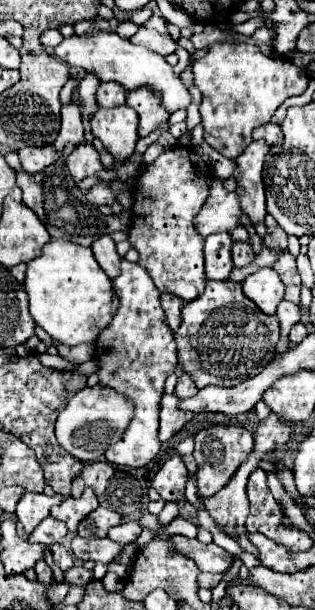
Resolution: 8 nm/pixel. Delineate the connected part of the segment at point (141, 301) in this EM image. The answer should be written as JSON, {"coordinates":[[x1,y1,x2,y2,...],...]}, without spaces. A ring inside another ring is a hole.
{"coordinates":[[121,261,121,275,113,281,113,289,119,297,119,309,111,325,97,337,95,359,99,363,101,385,113,387,117,393,127,395,135,403,135,417,123,437,105,451,105,459,111,465,123,467,145,467,161,449,157,439,159,429,159,405,163,397,165,379,177,367,177,347,173,333,165,327,163,309,159,303,159,291,151,277,139,263]]}

